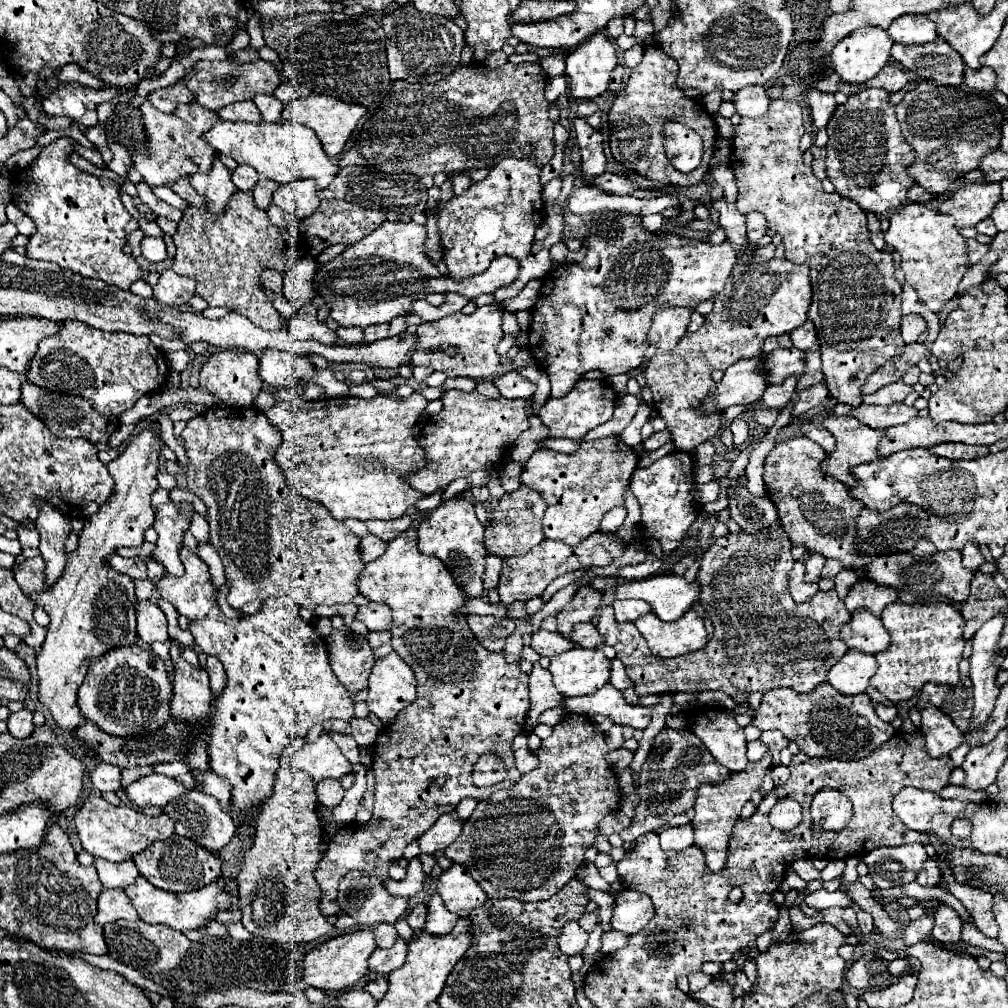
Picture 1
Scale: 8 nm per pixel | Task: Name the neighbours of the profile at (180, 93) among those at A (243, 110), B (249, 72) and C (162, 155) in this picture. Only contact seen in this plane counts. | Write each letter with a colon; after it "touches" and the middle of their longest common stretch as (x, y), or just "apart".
A: apart
B: touches (188, 88)
C: touches (172, 111)

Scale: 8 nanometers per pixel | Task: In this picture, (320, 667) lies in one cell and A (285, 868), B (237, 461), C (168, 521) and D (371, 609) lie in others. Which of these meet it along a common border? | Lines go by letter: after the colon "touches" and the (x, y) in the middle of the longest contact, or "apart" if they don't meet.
A: touches (273, 791)
B: touches (285, 595)
C: touches (181, 563)
D: apart

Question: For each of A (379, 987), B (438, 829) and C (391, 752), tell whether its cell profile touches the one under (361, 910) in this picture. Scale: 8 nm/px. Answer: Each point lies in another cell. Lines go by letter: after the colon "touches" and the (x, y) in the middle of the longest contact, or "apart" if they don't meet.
A: apart
B: apart
C: touches (345, 875)

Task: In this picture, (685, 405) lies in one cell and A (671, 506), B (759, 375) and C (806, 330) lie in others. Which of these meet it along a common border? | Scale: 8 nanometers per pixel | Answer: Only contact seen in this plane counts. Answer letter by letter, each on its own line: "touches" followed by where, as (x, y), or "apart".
A: touches (683, 451)
B: touches (705, 398)
C: touches (799, 326)

